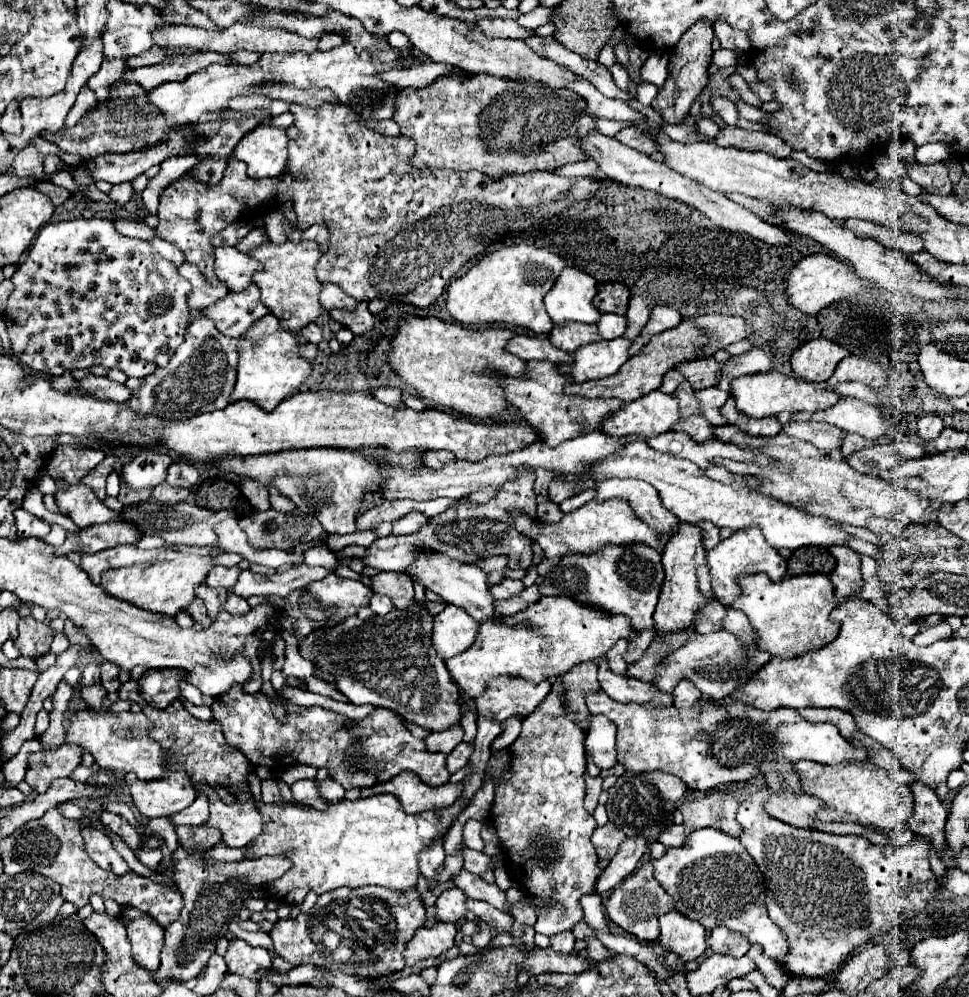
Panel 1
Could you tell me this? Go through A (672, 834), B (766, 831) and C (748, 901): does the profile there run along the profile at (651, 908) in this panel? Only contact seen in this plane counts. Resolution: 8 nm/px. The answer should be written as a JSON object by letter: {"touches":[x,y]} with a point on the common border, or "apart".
{"A":"apart","B":"apart","C":{"touches":[661,884]}}

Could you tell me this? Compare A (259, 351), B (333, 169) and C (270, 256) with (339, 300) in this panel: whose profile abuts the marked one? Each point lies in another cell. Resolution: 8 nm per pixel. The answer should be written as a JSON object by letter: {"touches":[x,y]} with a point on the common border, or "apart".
{"A":"apart","B":{"touches":[342,290]},"C":{"touches":[318,297]}}

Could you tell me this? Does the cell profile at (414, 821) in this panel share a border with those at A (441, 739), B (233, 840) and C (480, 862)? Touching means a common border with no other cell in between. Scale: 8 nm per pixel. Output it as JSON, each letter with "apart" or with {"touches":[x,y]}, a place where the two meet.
{"A":"apart","B":{"touches":[263,826]},"C":"apart"}

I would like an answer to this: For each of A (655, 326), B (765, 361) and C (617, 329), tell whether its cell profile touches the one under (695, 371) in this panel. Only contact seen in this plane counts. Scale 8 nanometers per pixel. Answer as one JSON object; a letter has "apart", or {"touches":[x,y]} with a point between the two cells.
{"A":"apart","B":{"touches":[718,375]},"C":"apart"}

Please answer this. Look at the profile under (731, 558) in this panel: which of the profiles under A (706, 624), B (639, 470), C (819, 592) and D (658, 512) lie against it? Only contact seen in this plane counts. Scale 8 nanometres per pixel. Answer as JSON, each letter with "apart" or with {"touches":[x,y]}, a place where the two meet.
{"A":{"touches":[719,602]},"B":{"touches":[762,534]},"C":{"touches":[755,573]},"D":"apart"}

